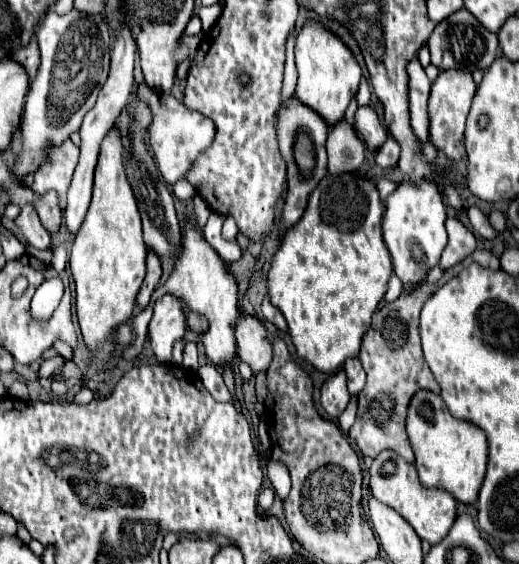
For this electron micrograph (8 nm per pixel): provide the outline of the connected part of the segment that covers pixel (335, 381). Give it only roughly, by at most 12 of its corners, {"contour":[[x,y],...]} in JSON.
{"contour":[[346,373],[324,381],[320,403],[332,419],[348,405]]}

